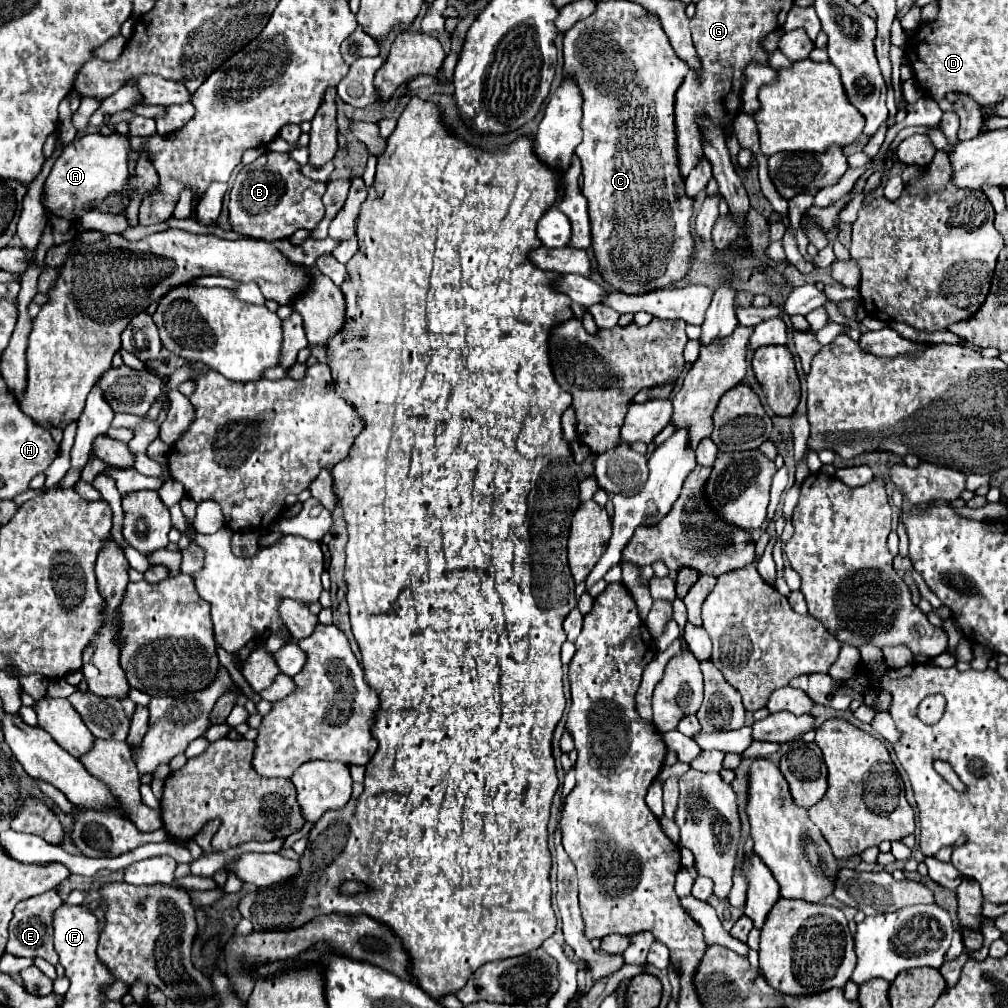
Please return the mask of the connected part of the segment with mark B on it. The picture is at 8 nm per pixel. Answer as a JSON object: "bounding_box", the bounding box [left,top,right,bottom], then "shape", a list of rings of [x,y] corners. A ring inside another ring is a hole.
{"bounding_box":[230,153,326,241],"shape":[[[264,153],[250,165],[244,165],[234,181],[234,187],[230,191],[230,223],[236,231],[264,241],[290,237],[298,229],[316,229],[318,223],[324,219],[324,191],[326,183],[304,177],[300,173],[300,165],[294,159],[290,159],[288,153]]]}

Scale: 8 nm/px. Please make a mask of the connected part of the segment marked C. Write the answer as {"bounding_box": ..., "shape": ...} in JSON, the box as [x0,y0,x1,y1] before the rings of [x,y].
{"bounding_box":[564,1,694,293],"shape":[[[606,1],[598,3],[598,9],[594,15],[578,21],[570,31],[564,33],[564,75],[572,73],[580,85],[582,91],[582,131],[584,131],[584,141],[576,147],[576,155],[582,161],[582,175],[584,185],[582,185],[582,195],[588,199],[588,213],[590,213],[590,225],[592,225],[592,247],[598,259],[598,269],[602,277],[618,291],[622,293],[648,293],[658,287],[664,287],[668,283],[674,283],[682,279],[690,267],[692,255],[694,255],[694,239],[690,233],[690,217],[692,217],[692,199],[686,197],[684,193],[684,181],[678,171],[678,157],[676,157],[676,135],[674,135],[674,93],[680,87],[684,75],[688,73],[686,61],[678,59],[674,53],[668,35],[664,33],[660,19],[642,5],[632,3],[632,1]]]}

